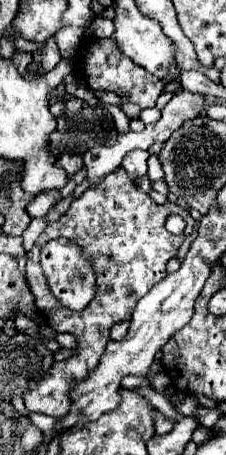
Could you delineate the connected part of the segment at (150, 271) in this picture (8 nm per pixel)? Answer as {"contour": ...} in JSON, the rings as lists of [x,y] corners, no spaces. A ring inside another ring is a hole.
{"contour":[[[119,167],[109,173],[105,181],[97,185],[97,189],[87,189],[81,197],[77,197],[69,211],[61,215],[59,223],[49,225],[27,253],[27,283],[37,297],[37,309],[41,311],[45,323],[57,333],[71,333],[77,339],[75,353],[69,359],[55,362],[49,373],[37,383],[35,389],[23,393],[25,409],[33,413],[51,415],[63,419],[69,411],[69,385],[87,377],[99,363],[99,357],[109,343],[109,329],[115,323],[129,321],[137,301],[167,275],[165,265],[169,259],[177,255],[183,239],[193,231],[193,217],[187,209],[177,205],[157,205],[145,191],[141,191],[135,181]],[[103,193],[109,193],[103,197]],[[179,213],[187,221],[187,229],[183,235],[171,235],[165,229],[165,221],[169,215]],[[51,239],[71,239],[81,245],[81,249],[90,256],[93,269],[97,273],[97,293],[93,301],[83,311],[72,311],[60,304],[49,291],[47,279],[39,266],[39,249]]]}

